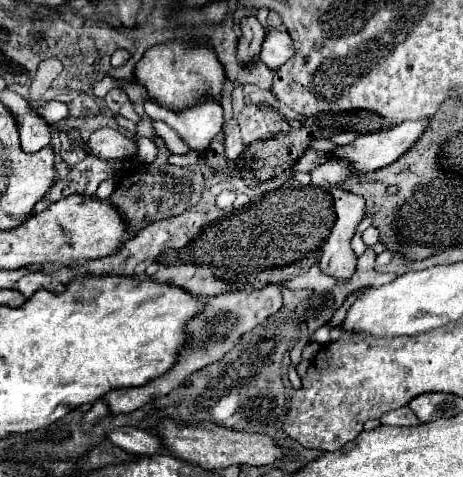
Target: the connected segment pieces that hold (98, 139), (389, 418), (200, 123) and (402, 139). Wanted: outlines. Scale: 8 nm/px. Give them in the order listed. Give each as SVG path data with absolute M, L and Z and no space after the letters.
M100 128L94 130L86 142L86 154L92 154L96 158L134 158L136 156L136 144L132 142L132 138L122 136L120 132L112 130L112 128Z
M408 406L386 412L380 420L382 420L382 424L388 424L388 426L418 426L420 424L416 414Z
M210 98L182 112L166 110L154 100L148 100L144 108L152 120L162 120L170 128L174 128L184 138L184 142L196 152L208 150L212 138L222 130L224 124L222 106Z
M408 120L408 122L402 122L394 128L378 130L374 134L360 134L352 144L338 146L328 156L344 160L352 168L352 172L374 172L374 170L380 170L380 168L392 164L394 160L398 160L418 140L418 136L422 136L426 126L428 126L428 120L416 120L416 122Z

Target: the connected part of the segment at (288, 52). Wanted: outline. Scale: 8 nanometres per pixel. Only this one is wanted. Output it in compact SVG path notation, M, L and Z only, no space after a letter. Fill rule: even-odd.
M268 30L260 52L260 62L264 62L270 70L278 70L292 56L294 56L294 42L290 34L284 30Z

